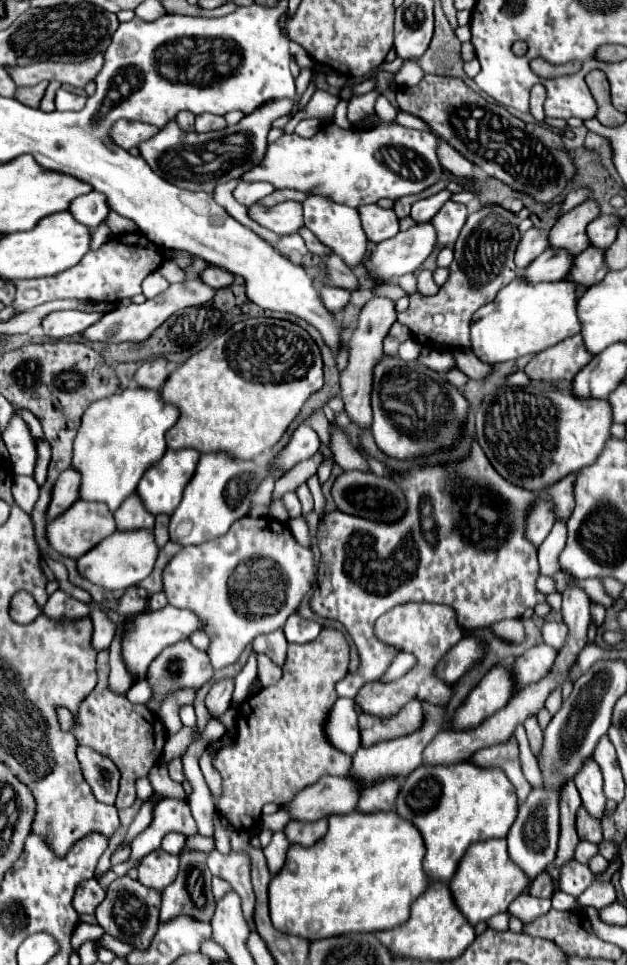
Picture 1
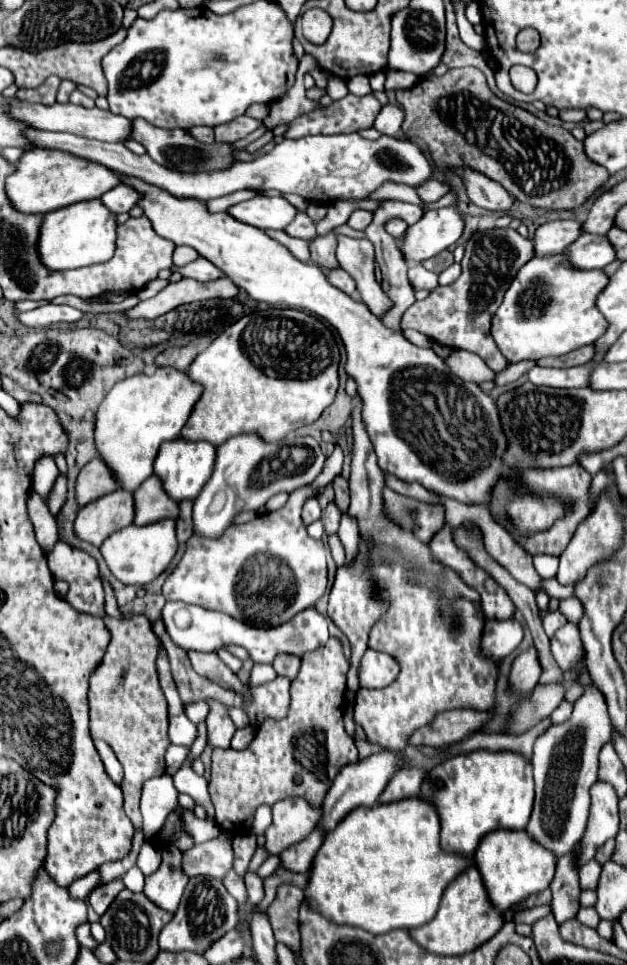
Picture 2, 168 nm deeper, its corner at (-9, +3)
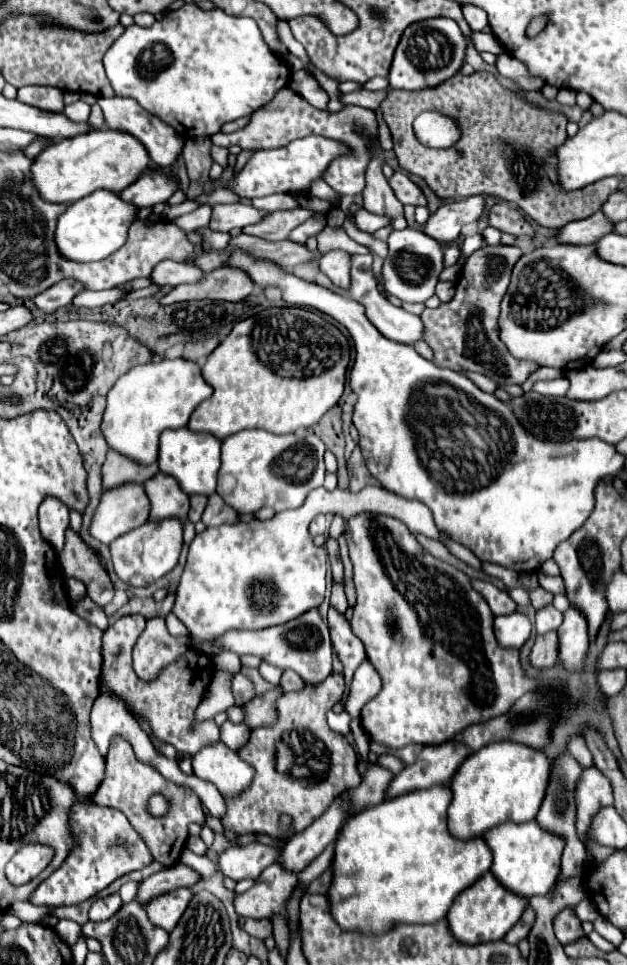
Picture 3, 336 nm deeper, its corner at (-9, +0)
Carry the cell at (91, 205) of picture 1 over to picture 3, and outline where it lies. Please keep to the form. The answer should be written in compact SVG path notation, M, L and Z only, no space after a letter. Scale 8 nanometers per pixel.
M155 163L125 191L121 191L121 199L137 205L137 207L153 207L157 203L165 203L177 189L179 179L173 173L173 167L159 167Z

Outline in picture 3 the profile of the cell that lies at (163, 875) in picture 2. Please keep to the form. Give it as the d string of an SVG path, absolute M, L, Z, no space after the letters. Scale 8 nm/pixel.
M187 887L161 895L147 905L147 917L151 919L153 925L171 933L171 929L177 925L181 913L183 913L183 909L187 909L187 901L191 901L191 897L193 895Z

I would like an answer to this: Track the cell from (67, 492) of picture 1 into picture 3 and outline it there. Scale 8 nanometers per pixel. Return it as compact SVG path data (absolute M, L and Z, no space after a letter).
M109 449L107 461L103 463L103 485L105 485L105 489L111 489L115 485L123 485L129 481L143 483L143 481L151 479L157 471L159 471L157 461L151 465L141 465L141 463L117 453L115 449Z

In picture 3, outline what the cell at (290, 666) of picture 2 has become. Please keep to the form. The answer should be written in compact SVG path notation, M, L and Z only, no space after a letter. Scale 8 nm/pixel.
M285 671L283 673L283 677L281 677L281 689L283 691L299 691L301 687L305 687L305 683L303 683L303 679L295 673L295 671Z

